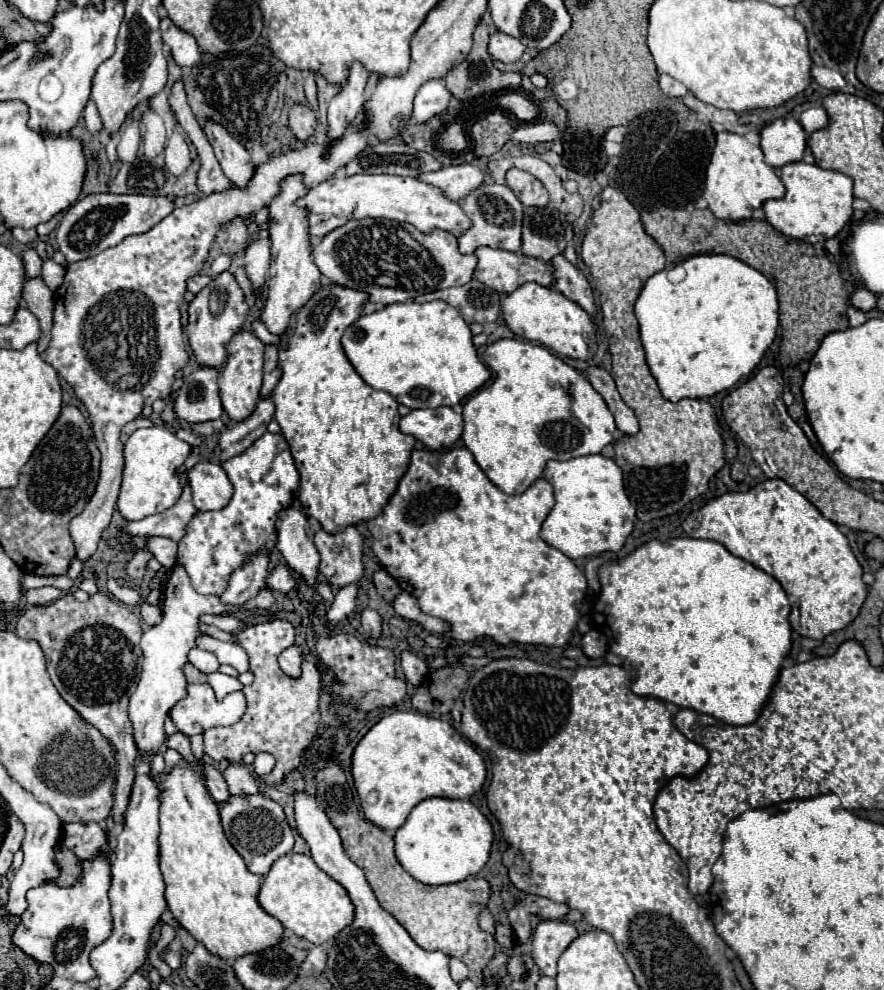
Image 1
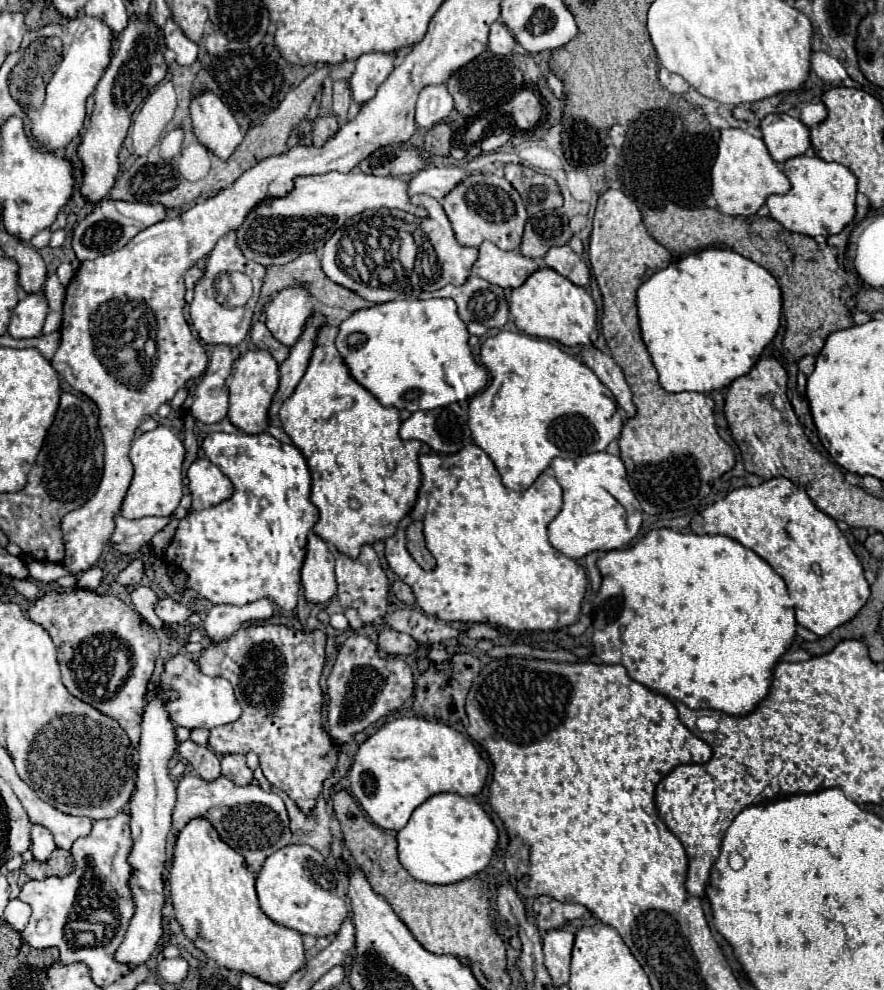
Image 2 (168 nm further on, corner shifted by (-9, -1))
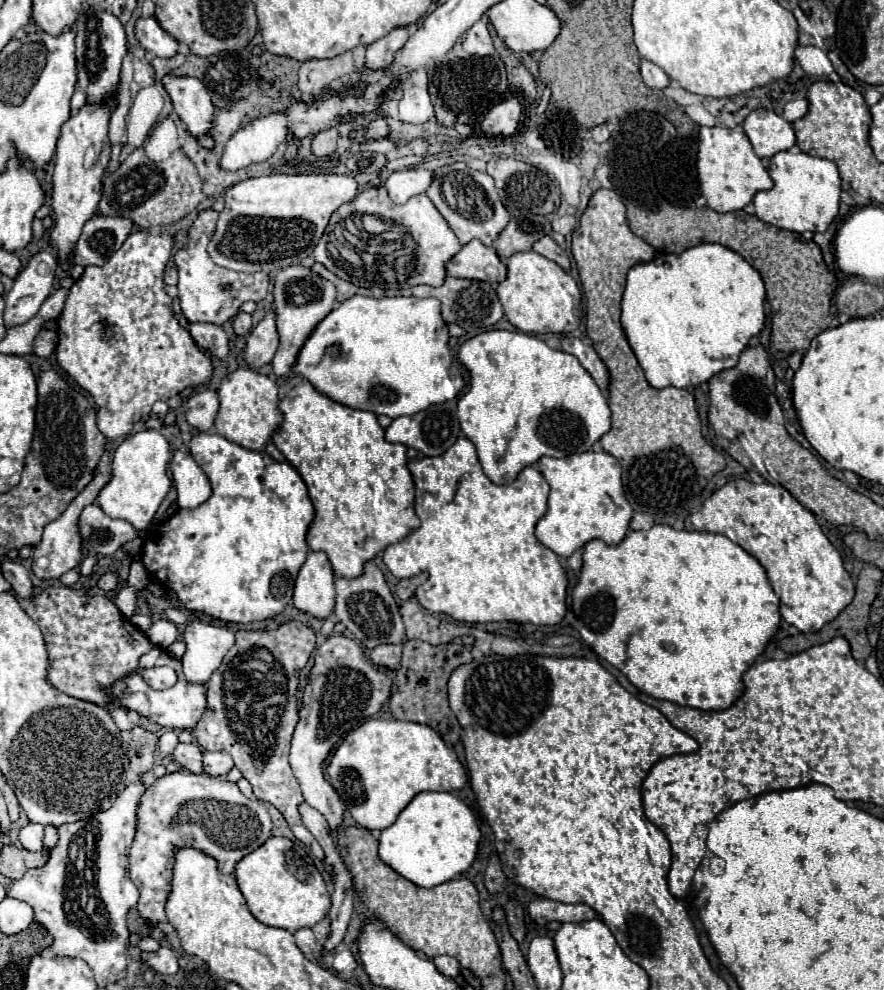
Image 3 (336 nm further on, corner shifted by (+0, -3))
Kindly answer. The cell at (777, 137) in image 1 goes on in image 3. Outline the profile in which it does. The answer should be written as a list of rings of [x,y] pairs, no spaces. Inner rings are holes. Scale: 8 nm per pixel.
[[[763,108],[753,110],[745,118],[743,130],[759,158],[773,158],[777,152],[791,150],[797,142],[793,126],[785,118]]]

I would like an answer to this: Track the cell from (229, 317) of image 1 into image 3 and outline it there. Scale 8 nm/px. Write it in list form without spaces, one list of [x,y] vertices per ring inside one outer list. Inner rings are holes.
[[[203,210],[199,212],[195,224],[189,228],[189,248],[187,250],[179,250],[175,254],[175,264],[179,268],[179,300],[181,300],[181,310],[183,316],[187,318],[187,322],[209,322],[209,324],[217,324],[223,326],[227,322],[233,320],[233,316],[237,316],[239,308],[253,300],[253,302],[261,302],[267,292],[269,292],[269,284],[271,278],[267,272],[235,272],[235,270],[227,270],[221,268],[217,264],[213,264],[213,260],[207,254],[207,244],[213,238],[213,228],[217,226],[217,212],[215,210]]]

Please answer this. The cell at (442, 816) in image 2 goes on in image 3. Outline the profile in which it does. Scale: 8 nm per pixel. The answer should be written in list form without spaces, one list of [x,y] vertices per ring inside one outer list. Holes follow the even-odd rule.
[[[421,792],[399,814],[397,822],[381,832],[379,856],[397,874],[421,888],[433,888],[465,872],[479,846],[481,830],[471,808],[449,792]]]

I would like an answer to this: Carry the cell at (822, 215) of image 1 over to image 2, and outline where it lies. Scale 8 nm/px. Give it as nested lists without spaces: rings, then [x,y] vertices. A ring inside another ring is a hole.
[[[794,156],[784,162],[784,174],[792,188],[786,194],[766,198],[770,218],[778,220],[786,230],[806,236],[832,236],[852,222],[856,206],[856,176],[842,164],[826,162],[818,156]]]

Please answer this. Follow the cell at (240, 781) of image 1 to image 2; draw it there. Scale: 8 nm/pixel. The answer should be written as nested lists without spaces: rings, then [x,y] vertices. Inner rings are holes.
[[[226,754],[220,760],[222,774],[230,778],[234,784],[244,786],[246,782],[252,782],[252,770],[246,766],[244,754]]]

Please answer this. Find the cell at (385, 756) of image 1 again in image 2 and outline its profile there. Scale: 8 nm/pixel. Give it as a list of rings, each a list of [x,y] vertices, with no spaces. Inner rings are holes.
[[[420,716],[386,722],[364,740],[350,766],[350,790],[370,820],[384,830],[402,830],[412,812],[430,796],[454,792],[474,796],[486,782],[488,766],[458,730]]]

